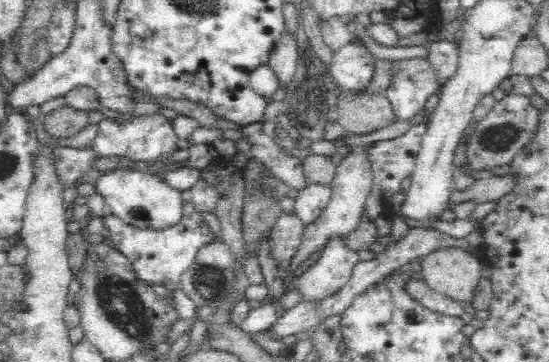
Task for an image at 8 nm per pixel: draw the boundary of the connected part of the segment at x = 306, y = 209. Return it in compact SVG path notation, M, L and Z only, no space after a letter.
M308 183L304 188L300 188L293 212L305 225L310 224L322 214L331 198L330 185Z

